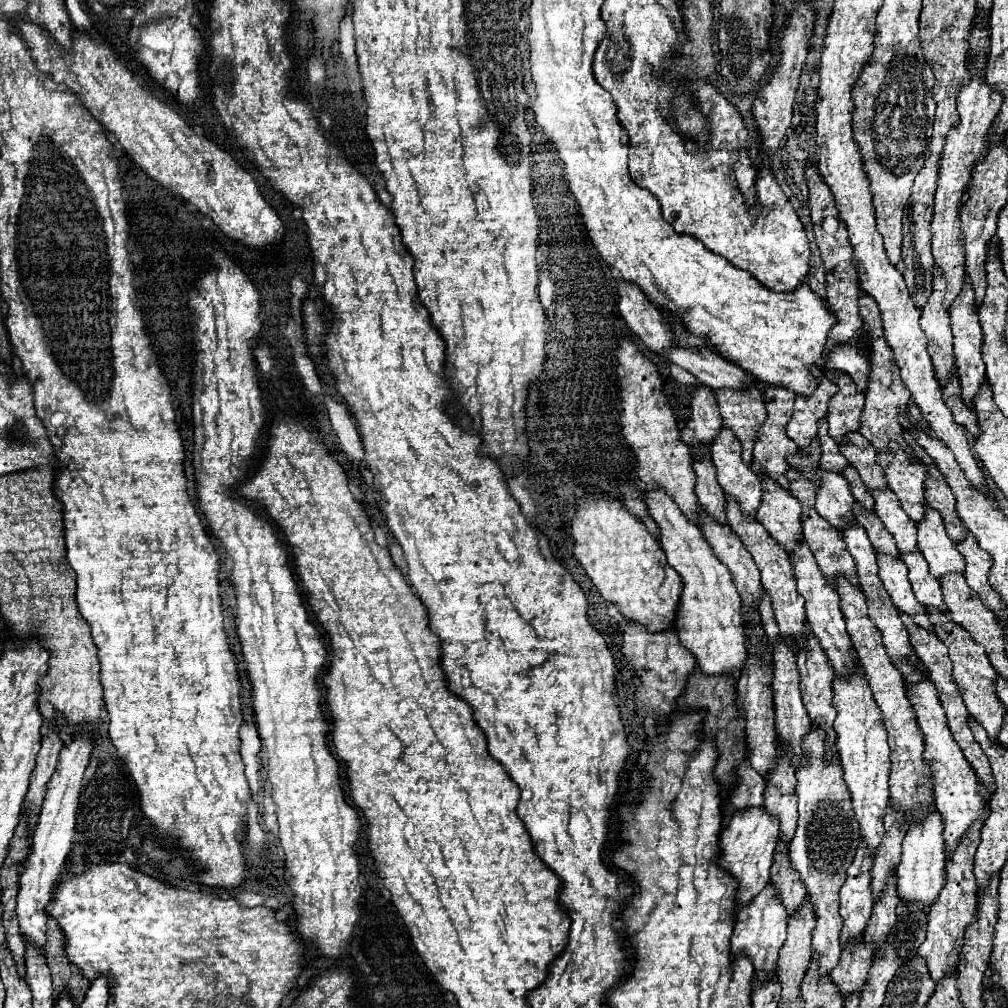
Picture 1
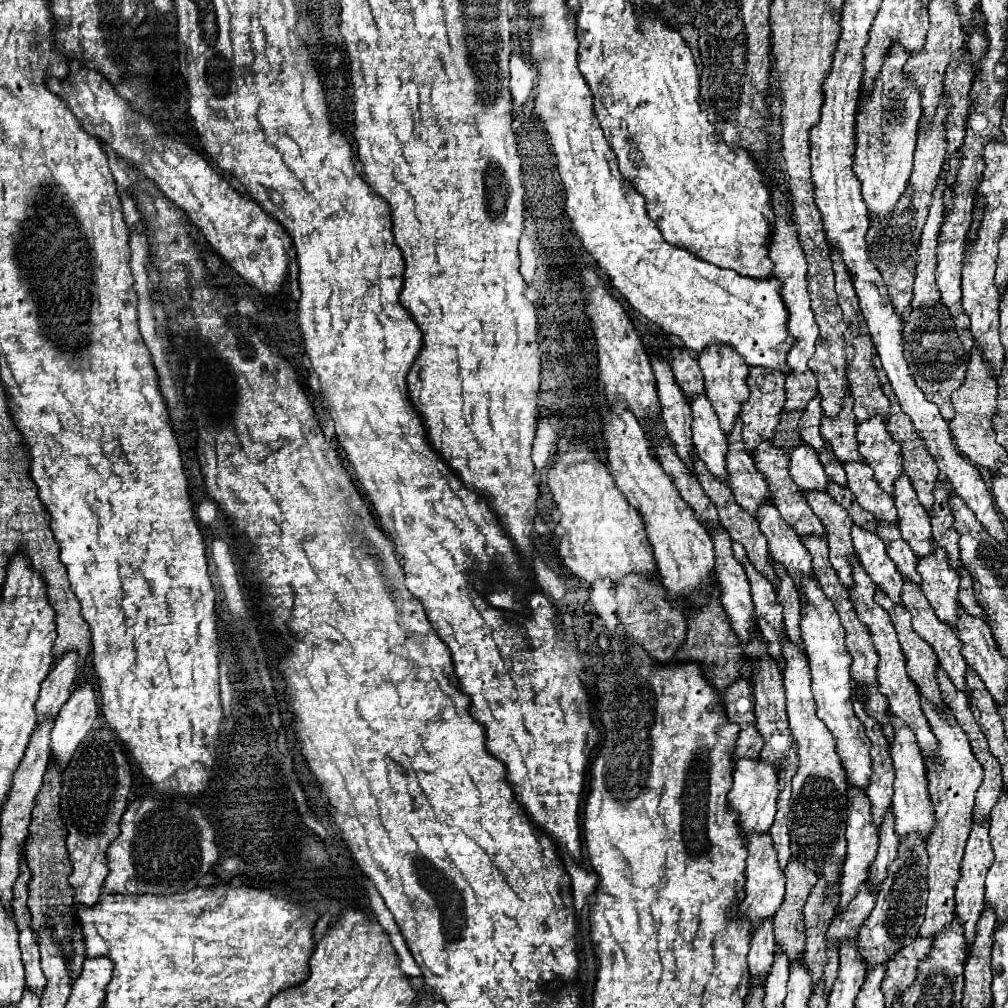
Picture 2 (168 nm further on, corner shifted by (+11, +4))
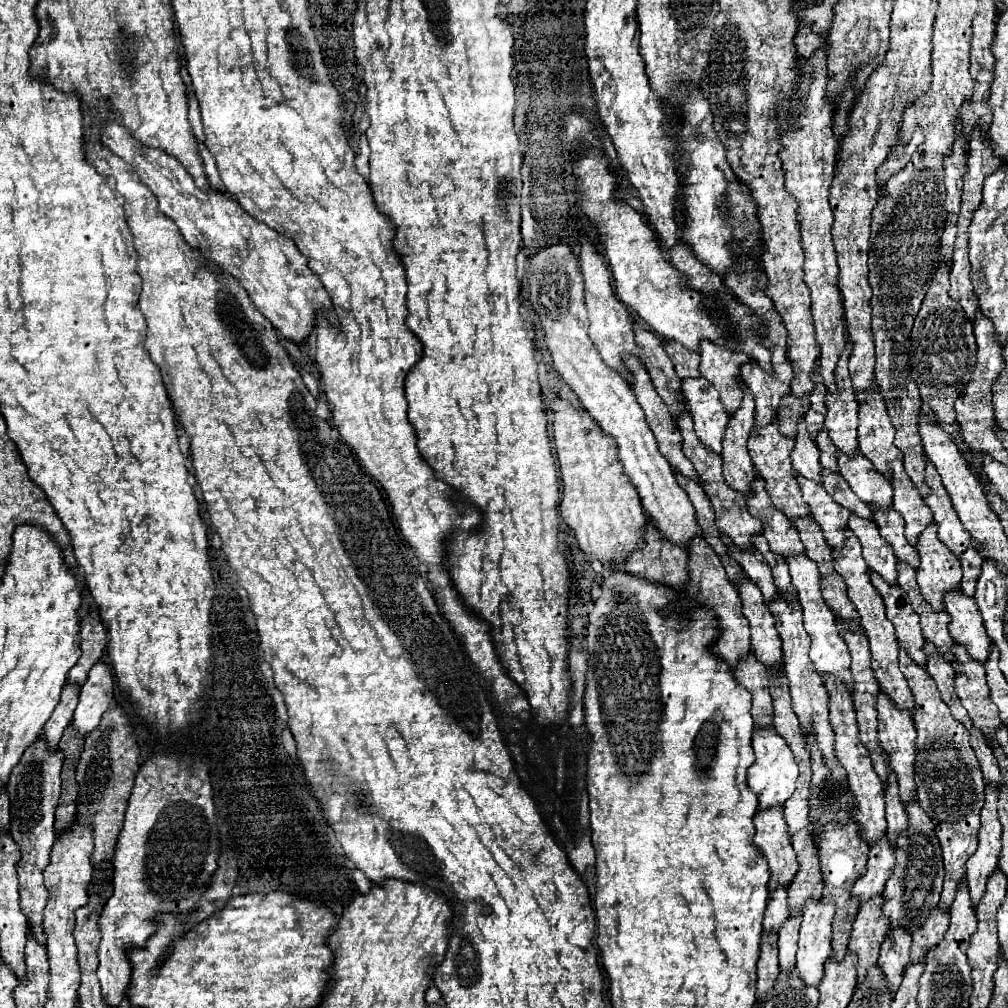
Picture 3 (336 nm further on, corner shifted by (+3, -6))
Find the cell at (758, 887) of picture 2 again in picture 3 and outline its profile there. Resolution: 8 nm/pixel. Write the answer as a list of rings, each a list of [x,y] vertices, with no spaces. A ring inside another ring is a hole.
[[[782,807],[758,811],[754,815],[754,825],[756,825],[754,843],[762,849],[768,861],[770,869],[768,891],[770,895],[774,895],[778,887],[788,889],[798,871],[798,861],[788,837],[788,827],[784,823]]]

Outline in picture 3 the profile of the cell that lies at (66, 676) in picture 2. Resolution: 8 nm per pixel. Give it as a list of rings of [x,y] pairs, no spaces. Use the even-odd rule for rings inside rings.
[[[92,607],[90,615],[86,619],[82,619],[82,629],[80,629],[82,655],[80,655],[78,663],[68,671],[66,683],[84,685],[84,679],[86,679],[88,671],[104,657],[106,643],[108,643],[106,629],[104,629],[104,625],[98,617],[98,611]]]

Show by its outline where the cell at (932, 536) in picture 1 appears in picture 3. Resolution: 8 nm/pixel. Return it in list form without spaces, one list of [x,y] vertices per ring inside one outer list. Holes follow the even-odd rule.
[[[892,461],[892,487],[894,487],[894,509],[906,521],[906,539],[912,547],[916,547],[916,539],[924,531],[924,527],[932,525],[932,513],[928,505],[916,491],[914,483],[908,479],[902,461]]]

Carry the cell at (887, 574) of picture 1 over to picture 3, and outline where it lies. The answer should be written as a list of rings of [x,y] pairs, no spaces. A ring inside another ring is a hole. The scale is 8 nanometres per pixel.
[[[852,515],[848,521],[848,529],[860,539],[862,553],[864,553],[868,567],[872,571],[876,571],[890,585],[896,585],[896,563],[898,563],[898,559],[896,559],[892,547],[888,547],[888,543],[876,531],[876,523]]]

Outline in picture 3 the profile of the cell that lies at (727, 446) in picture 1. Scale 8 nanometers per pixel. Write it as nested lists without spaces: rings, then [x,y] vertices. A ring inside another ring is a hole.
[[[684,379],[682,391],[688,399],[688,409],[694,419],[694,431],[704,445],[714,453],[722,453],[722,437],[726,431],[728,415],[720,403],[718,391],[704,379]]]

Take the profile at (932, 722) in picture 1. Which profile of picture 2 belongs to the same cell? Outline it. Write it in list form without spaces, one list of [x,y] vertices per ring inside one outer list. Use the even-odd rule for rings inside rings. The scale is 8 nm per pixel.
[[[856,555],[850,557],[852,559],[852,579],[854,579],[854,587],[848,591],[850,595],[850,601],[852,601],[852,607],[858,615],[858,619],[870,629],[870,635],[872,635],[872,641],[874,641],[874,647],[880,655],[880,661],[878,661],[878,691],[888,699],[888,705],[890,705],[890,713],[900,717],[902,721],[906,721],[906,725],[914,731],[916,739],[918,739],[918,745],[922,751],[926,753],[932,753],[936,749],[936,737],[934,733],[928,729],[928,721],[920,709],[920,695],[918,695],[918,689],[916,685],[912,683],[912,679],[908,677],[906,673],[906,661],[904,661],[904,653],[900,649],[900,643],[898,643],[898,637],[896,637],[896,631],[892,629],[892,623],[890,623],[890,617],[888,613],[874,603],[874,591],[876,591],[876,585],[872,583],[872,579],[868,577],[868,573],[864,571],[864,567],[860,565],[860,559]]]

